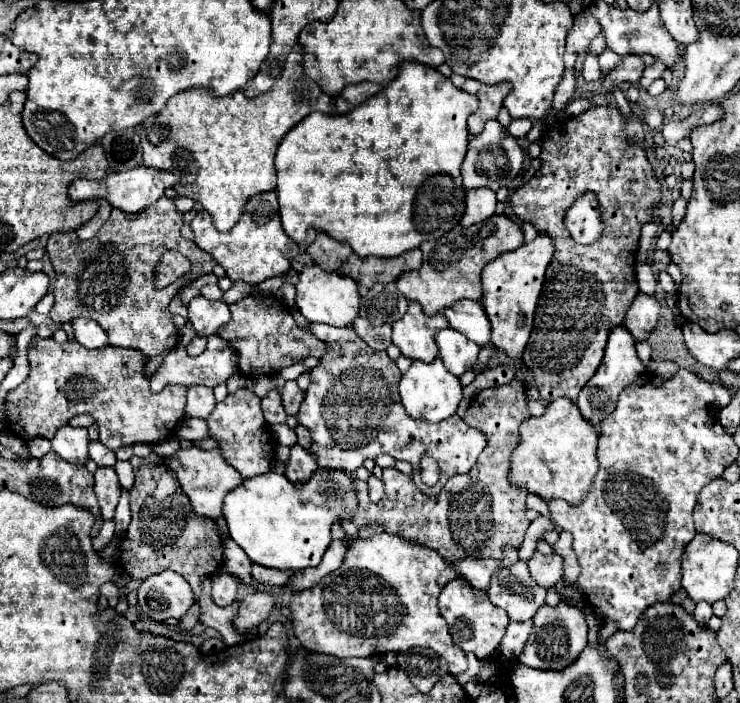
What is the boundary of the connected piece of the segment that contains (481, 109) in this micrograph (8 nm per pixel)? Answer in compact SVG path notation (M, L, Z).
M466 78L464 86L466 92L476 94L480 100L478 110L468 118L468 130L470 134L480 134L480 130L484 128L484 122L490 118L496 118L500 108L502 108L502 100L506 98L506 94L512 90L510 82L500 82L500 84L484 84L480 80L472 80Z

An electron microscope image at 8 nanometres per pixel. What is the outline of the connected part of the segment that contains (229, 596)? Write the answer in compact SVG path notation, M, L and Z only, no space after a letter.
M218 570L214 576L212 576L212 600L218 604L218 606L228 606L236 600L236 594L238 594L238 578L226 570Z

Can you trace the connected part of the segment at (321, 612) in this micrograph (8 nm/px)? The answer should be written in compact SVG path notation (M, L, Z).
M382 532L368 540L352 540L352 550L348 550L348 558L344 560L344 566L340 566L340 570L324 578L324 582L320 582L318 586L302 590L298 596L294 596L290 604L294 632L308 650L330 654L334 658L370 658L374 654L404 652L414 646L424 646L444 656L450 668L450 676L458 678L462 672L468 670L466 654L452 642L448 624L438 614L436 604L442 588L454 578L456 572L444 558L440 558L436 550L426 548L418 542L408 542L398 534Z

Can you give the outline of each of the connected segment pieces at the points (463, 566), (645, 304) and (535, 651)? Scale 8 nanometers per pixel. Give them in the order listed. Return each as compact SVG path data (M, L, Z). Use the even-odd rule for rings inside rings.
M464 558L464 562L452 562L458 576L468 580L478 590L488 590L492 574L502 566L500 560L478 560L478 558Z
M638 292L632 306L626 312L624 324L628 326L628 330L636 340L642 340L648 336L652 328L656 328L658 314L660 314L660 302L656 300L656 296Z
M562 602L558 608L550 608L544 604L534 616L534 632L520 654L520 662L540 670L564 670L572 662L576 662L582 650L588 646L586 634L588 634L588 624L582 610L566 602Z

